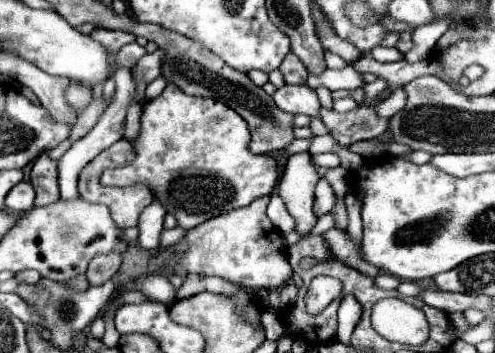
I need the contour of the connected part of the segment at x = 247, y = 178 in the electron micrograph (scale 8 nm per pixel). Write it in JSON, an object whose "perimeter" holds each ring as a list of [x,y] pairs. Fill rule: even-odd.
{"perimeter":[[[168,84],[158,98],[144,102],[134,152],[136,158],[130,164],[104,170],[100,182],[104,186],[148,186],[154,198],[166,206],[166,212],[172,214],[178,220],[178,226],[184,230],[216,218],[218,214],[226,214],[228,210],[248,206],[256,198],[270,196],[280,176],[276,158],[250,152],[250,130],[240,114],[212,98],[188,96],[174,84]]]}

